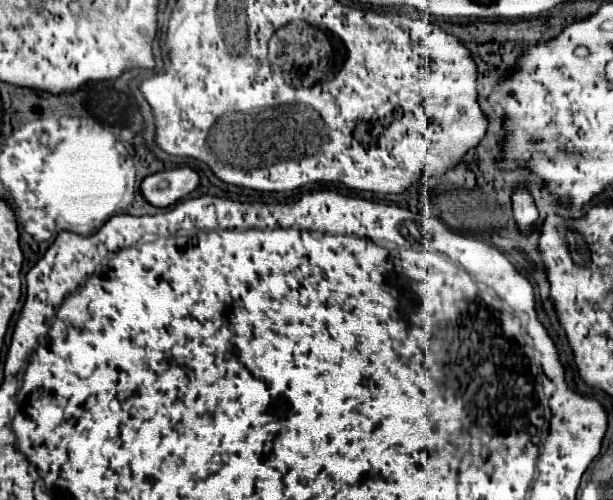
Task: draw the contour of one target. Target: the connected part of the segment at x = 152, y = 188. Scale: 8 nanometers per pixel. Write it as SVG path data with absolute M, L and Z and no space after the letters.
M178 167L148 175L142 181L142 195L156 207L170 207L200 185L200 175L190 167Z

